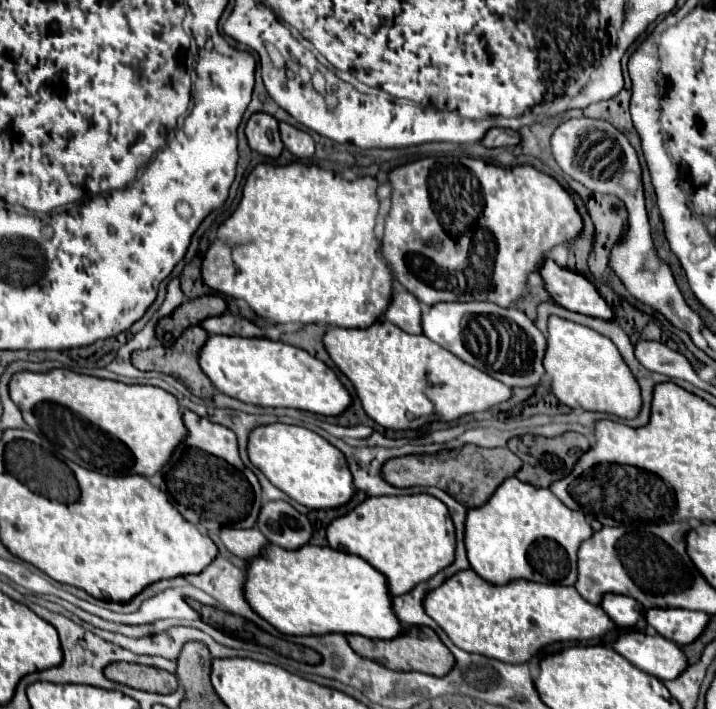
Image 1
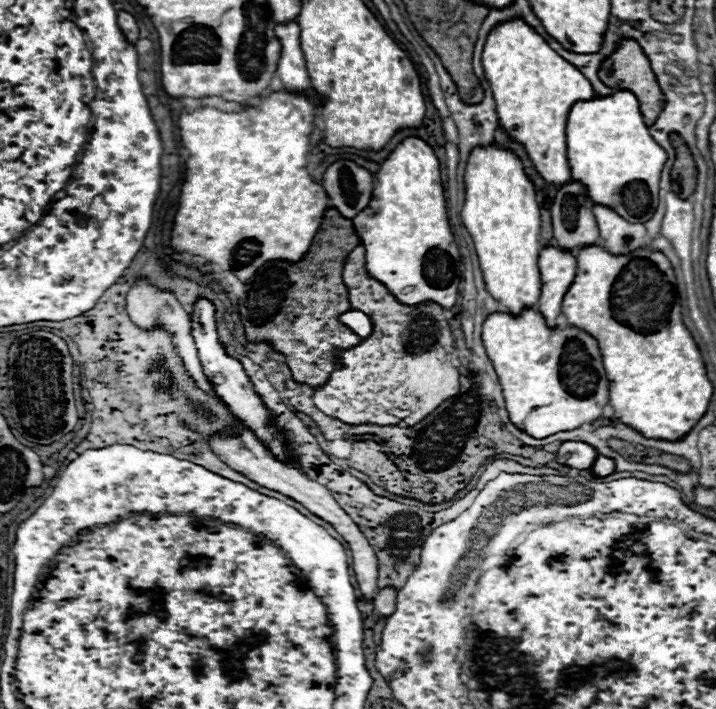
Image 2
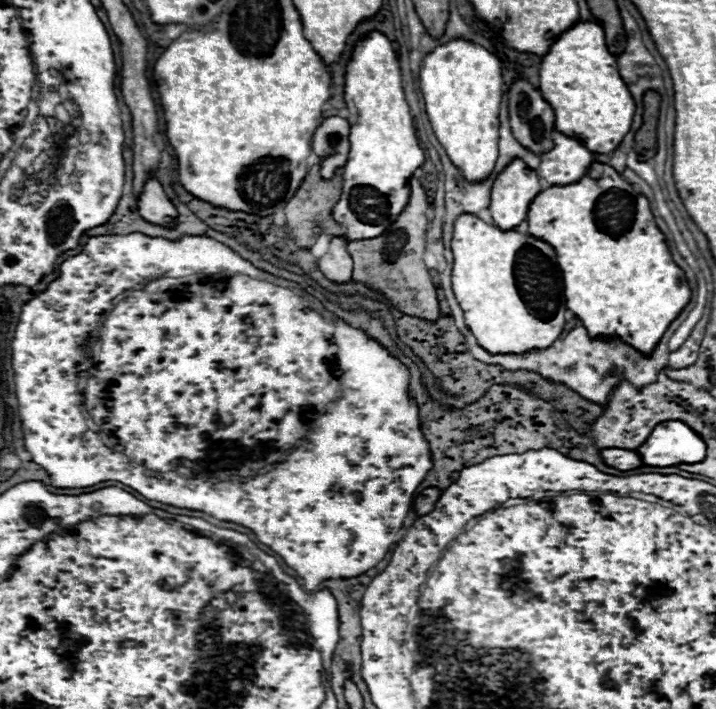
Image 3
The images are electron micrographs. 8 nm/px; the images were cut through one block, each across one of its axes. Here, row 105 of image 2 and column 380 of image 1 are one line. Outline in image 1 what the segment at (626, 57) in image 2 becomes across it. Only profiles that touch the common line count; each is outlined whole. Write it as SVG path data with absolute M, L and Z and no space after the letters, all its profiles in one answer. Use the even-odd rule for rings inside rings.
M406 626L404 632L392 640L370 640L358 634L348 634L346 638L358 656L374 660L390 670L418 670L432 676L444 676L454 664L448 648L440 642L436 632L432 632L432 628L428 626Z

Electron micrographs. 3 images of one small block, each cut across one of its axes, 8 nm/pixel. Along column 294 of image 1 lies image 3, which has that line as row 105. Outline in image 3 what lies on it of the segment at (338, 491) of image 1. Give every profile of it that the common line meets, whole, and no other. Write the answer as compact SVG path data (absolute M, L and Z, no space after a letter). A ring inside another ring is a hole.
M452 40L438 46L422 60L420 90L424 94L428 120L448 158L460 166L460 172L470 182L488 180L498 160L502 84L500 60L482 46L466 40Z

